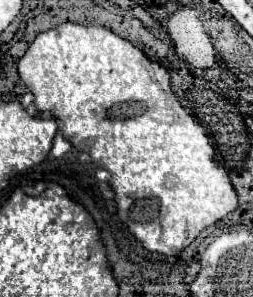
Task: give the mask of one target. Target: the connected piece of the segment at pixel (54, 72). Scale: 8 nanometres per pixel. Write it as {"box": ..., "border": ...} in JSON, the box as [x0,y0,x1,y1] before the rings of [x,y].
{"box":[17,23,237,255],"border":[[[63,23],[57,25],[45,33],[39,33],[35,37],[35,41],[29,45],[27,53],[21,57],[19,65],[17,65],[19,77],[23,81],[23,85],[27,87],[29,93],[33,93],[33,105],[37,109],[37,113],[51,113],[55,119],[59,119],[63,123],[63,137],[67,141],[71,141],[71,145],[77,151],[83,151],[91,157],[91,161],[95,165],[99,165],[101,169],[109,171],[111,179],[111,189],[115,191],[115,205],[117,205],[117,217],[121,219],[121,223],[137,237],[137,241],[153,253],[163,253],[163,255],[179,255],[187,245],[191,245],[191,241],[209,225],[217,223],[219,219],[227,217],[233,209],[237,209],[237,193],[231,185],[231,179],[227,175],[227,171],[215,163],[213,157],[213,147],[203,131],[203,127],[189,115],[185,113],[185,109],[179,105],[177,97],[173,95],[171,87],[169,87],[169,73],[165,67],[161,67],[159,63],[153,63],[145,57],[143,51],[139,51],[137,47],[133,47],[129,41],[117,37],[113,31],[109,31],[107,27],[93,27],[93,25],[75,25],[75,23]]]}

